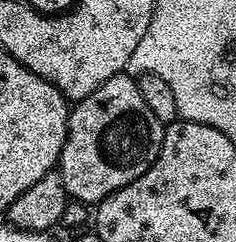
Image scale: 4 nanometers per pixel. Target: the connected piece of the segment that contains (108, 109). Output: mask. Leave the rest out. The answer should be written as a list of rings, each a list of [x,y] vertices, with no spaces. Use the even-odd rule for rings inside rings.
[[[130,74],[109,77],[89,97],[70,108],[65,145],[57,164],[68,196],[98,205],[117,189],[137,181],[157,161],[157,153],[161,153],[164,126],[153,117],[153,109],[145,105],[138,82]]]

